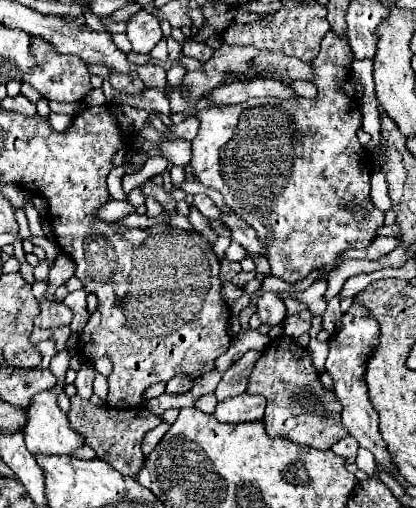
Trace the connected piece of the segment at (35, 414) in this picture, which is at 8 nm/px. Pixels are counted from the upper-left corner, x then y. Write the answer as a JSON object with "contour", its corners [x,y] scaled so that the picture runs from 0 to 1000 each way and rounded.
{"contour":[[[154,687],[125,705],[118,726],[135,740],[137,758],[127,766],[89,774],[89,781],[75,781],[70,797],[55,805],[60,809],[60,841],[55,841],[60,876],[79,896],[161,896],[200,876],[195,860],[185,860],[185,852],[171,848],[156,813],[137,797],[137,781],[156,762],[156,734],[166,726],[171,703],[173,699],[166,699],[166,693]]]}

